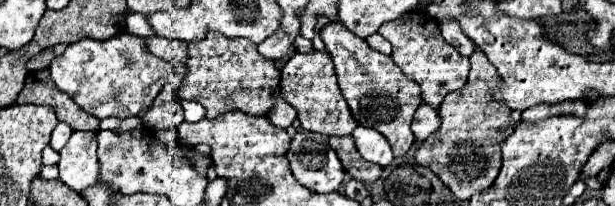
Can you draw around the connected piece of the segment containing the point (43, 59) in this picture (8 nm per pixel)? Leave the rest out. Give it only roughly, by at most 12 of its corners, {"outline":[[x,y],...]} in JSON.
{"outline":[[64,45],[48,47],[34,55],[28,63],[28,71],[46,69],[50,61],[60,55]]}

